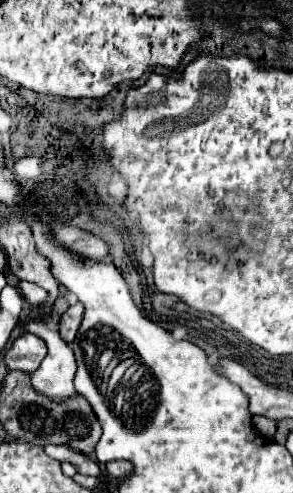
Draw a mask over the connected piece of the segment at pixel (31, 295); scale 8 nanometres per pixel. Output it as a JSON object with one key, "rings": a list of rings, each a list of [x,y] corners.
{"rings":[[[21,282],[19,284],[19,292],[23,294],[23,298],[31,304],[31,306],[43,306],[45,304],[45,300],[47,300],[47,292],[41,288],[41,286],[37,286],[37,284],[31,284],[31,282]]]}

